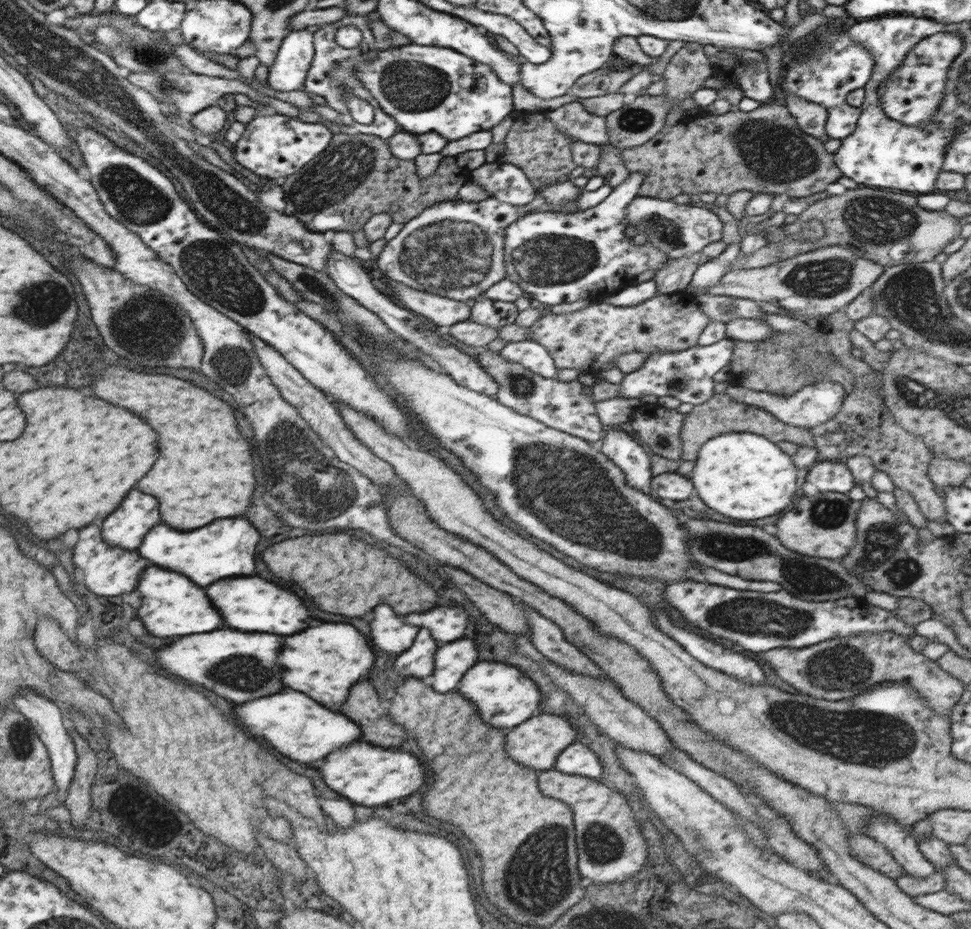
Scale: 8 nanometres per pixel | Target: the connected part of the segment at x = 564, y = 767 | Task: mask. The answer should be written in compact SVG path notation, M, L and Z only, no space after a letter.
M574 742L567 746L558 756L554 770L564 774L578 774L580 776L597 779L602 774L602 764L590 747Z

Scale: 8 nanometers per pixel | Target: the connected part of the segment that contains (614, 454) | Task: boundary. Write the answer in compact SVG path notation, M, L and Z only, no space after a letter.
M607 428L604 431L603 447L600 449L625 474L625 481L634 488L652 496L656 502L664 502L651 490L651 466L644 448L625 431Z

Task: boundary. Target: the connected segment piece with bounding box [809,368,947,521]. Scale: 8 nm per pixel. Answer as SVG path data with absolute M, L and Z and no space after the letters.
M869 368L868 370L871 371L868 376L864 378L856 376L856 380L851 382L851 388L838 414L828 422L809 429L814 437L815 447L819 450L820 458L834 461L842 456L844 458L857 454L868 456L868 450L870 450L872 452L870 460L875 470L888 473L895 486L907 490L928 521L947 521L943 495L927 473L929 462L934 455L927 443L916 438L916 435L911 432L904 431L895 422L882 393L884 380L876 377L875 370Z

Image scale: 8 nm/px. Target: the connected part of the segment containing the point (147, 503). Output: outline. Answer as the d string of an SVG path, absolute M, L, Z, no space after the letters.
M132 490L132 494L124 498L124 506L102 524L103 541L124 550L137 550L143 544L146 532L160 522L158 500L150 494Z

